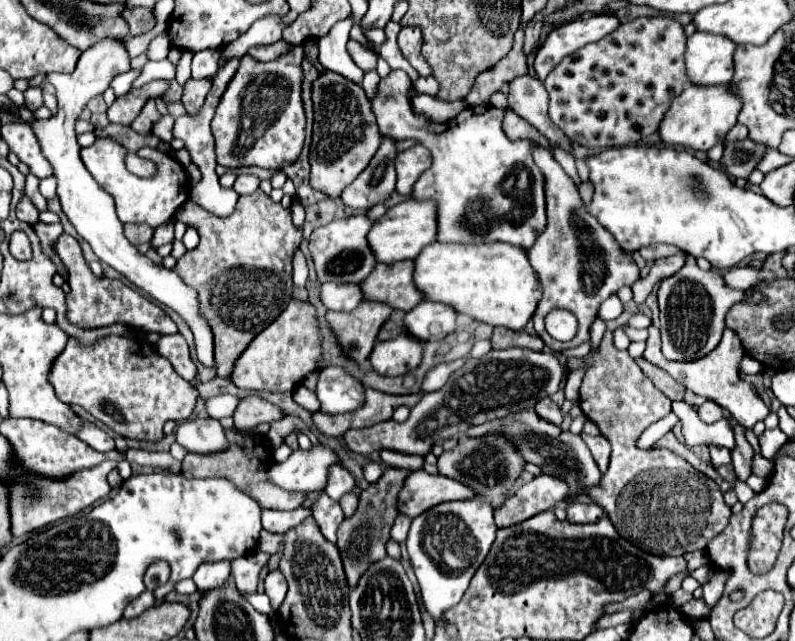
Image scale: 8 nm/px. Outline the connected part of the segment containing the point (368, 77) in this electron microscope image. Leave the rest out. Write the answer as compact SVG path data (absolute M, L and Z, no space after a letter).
M373 69L373 71L367 71L367 73L365 73L365 77L363 77L363 81L361 81L361 87L363 87L363 89L367 91L367 95L371 97L371 95L375 93L377 83L379 83L379 73Z

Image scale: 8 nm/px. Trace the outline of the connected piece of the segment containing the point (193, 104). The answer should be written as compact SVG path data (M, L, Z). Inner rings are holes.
M189 79L185 89L183 89L183 105L187 109L189 115L197 115L203 101L205 101L205 95L209 93L209 87L211 87L211 81L207 79L199 79L199 81L193 81Z

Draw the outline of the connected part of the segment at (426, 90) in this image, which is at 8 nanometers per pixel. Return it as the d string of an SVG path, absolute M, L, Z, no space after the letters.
M419 77L419 81L411 86L409 98L412 99L418 94L437 95L437 93L439 93L439 85L435 77Z

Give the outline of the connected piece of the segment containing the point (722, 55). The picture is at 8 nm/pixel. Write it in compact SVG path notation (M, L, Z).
M695 31L687 39L685 69L693 85L713 87L729 83L733 77L735 43L719 35L705 35Z

